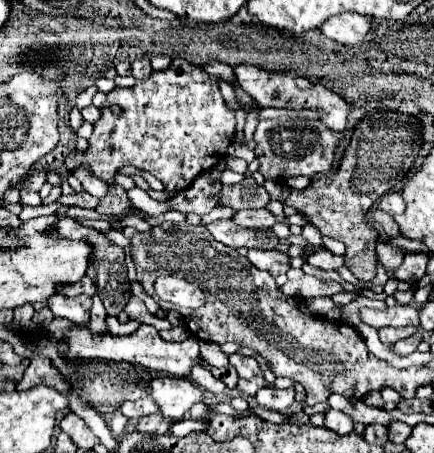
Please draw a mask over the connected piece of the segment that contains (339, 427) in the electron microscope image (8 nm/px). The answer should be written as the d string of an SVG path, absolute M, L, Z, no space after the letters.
M329 410L325 414L325 428L329 428L335 434L343 434L345 436L345 434L353 432L353 420L347 414L339 412L339 410Z

